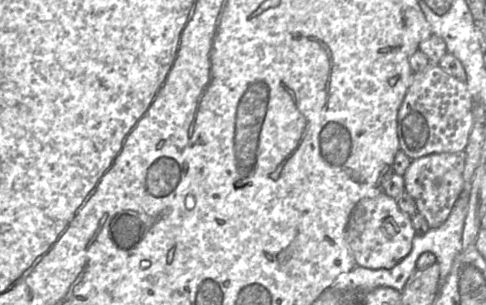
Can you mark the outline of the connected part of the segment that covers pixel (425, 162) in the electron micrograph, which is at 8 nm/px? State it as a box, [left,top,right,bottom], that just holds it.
[404,151,464,229]

